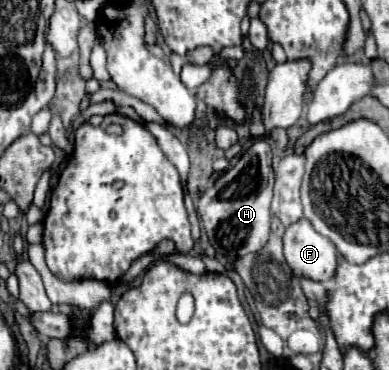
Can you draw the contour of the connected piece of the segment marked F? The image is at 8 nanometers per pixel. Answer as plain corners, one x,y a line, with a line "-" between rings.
300,218
284,232
284,256
296,276
328,282
336,274
338,250
318,234
306,218

